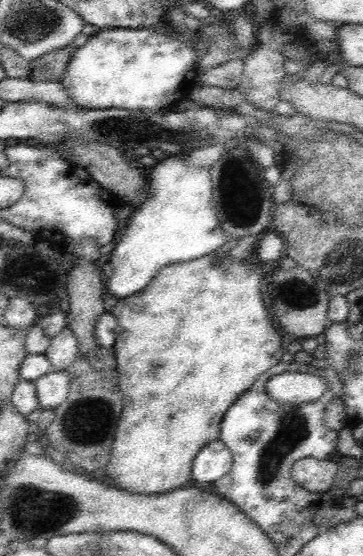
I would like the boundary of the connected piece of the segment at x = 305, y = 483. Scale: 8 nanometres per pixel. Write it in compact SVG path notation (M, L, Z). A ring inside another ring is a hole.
M305 457L296 460L291 469L292 480L304 490L323 494L333 486L337 463L332 458Z

